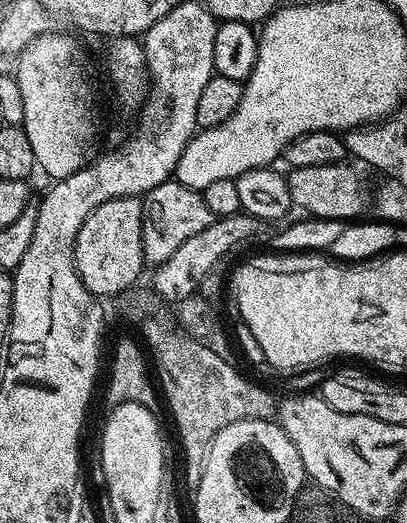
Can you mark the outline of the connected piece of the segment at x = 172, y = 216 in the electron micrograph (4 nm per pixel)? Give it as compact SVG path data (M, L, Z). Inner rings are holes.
M171 180L152 188L141 195L142 204L142 257L147 263L166 262L184 240L196 236L196 232L204 232L208 224L212 224L216 215L204 204L199 191L188 188L176 180Z

